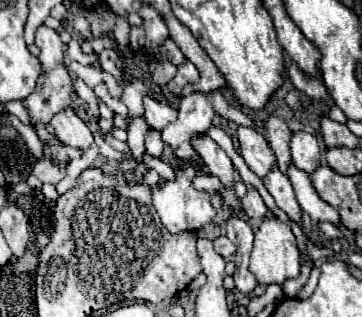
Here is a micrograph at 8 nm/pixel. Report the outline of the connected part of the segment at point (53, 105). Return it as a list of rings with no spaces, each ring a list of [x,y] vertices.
[[[41,25],[35,33],[35,45],[41,49],[39,53],[39,61],[41,61],[41,75],[37,79],[37,85],[35,89],[31,91],[29,97],[23,99],[23,105],[25,109],[29,111],[29,119],[31,119],[31,127],[35,125],[43,125],[49,133],[55,133],[53,127],[51,127],[51,117],[57,115],[59,111],[65,111],[65,109],[71,109],[71,111],[77,111],[77,109],[83,109],[81,103],[75,103],[75,85],[73,85],[73,79],[69,75],[69,69],[65,67],[65,53],[63,53],[63,43],[61,43],[60,36],[53,31],[53,29],[47,29],[45,25]]]

